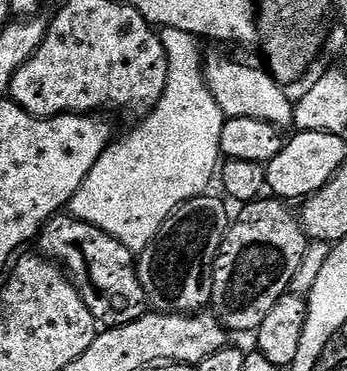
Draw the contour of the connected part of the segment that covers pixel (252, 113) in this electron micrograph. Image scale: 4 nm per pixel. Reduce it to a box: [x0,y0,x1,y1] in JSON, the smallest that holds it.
[203,56,295,127]

